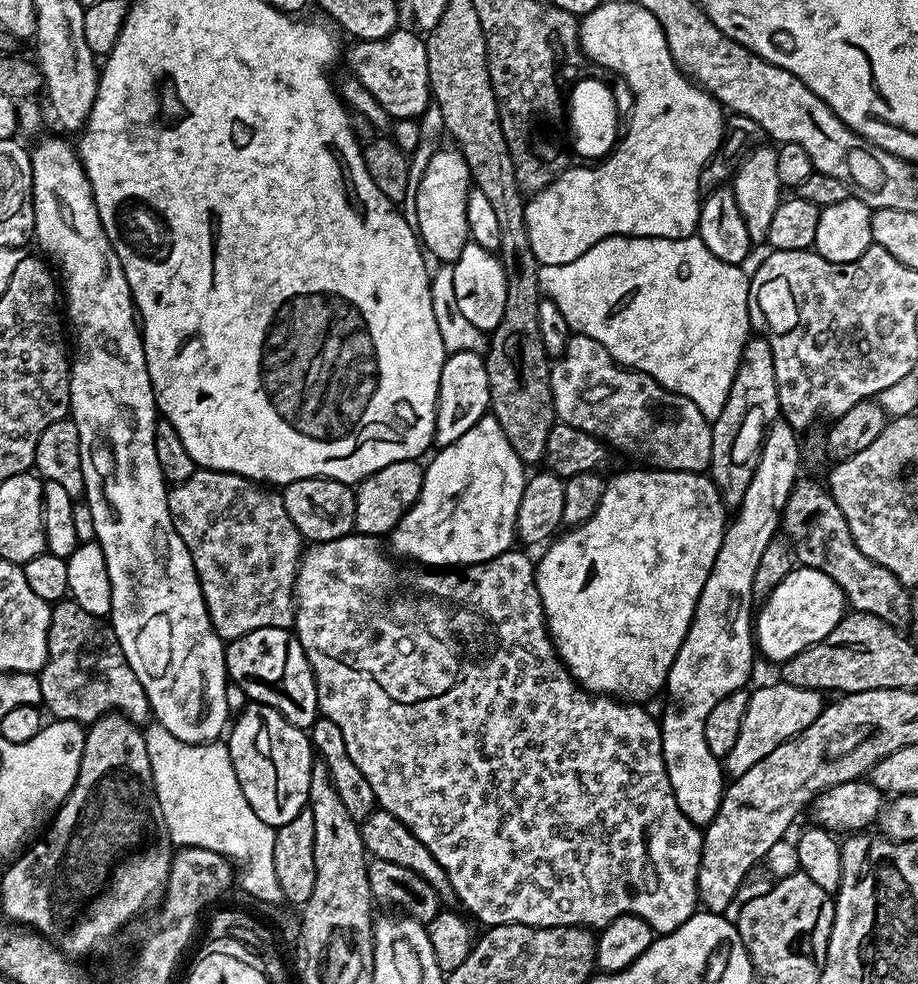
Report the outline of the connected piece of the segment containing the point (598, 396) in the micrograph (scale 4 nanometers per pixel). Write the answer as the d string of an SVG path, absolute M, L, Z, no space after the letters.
M579 334L569 335L568 343L564 345L563 352L560 353L558 359L552 364L552 393L554 394L556 418L559 423L569 424L578 430L586 430L586 434L597 436L599 440L604 441L609 449L617 448L618 451L625 452L628 456L637 456L637 458L640 459L637 461L647 462L656 470L702 473L707 473L709 471L710 446L712 445L712 425L709 417L704 416L702 410L698 410L698 406L694 406L694 402L690 402L690 398L666 390L658 381L654 378L650 378L645 372L633 372L632 369L617 364L616 359L614 359L601 344L594 342L594 338L586 338Z

